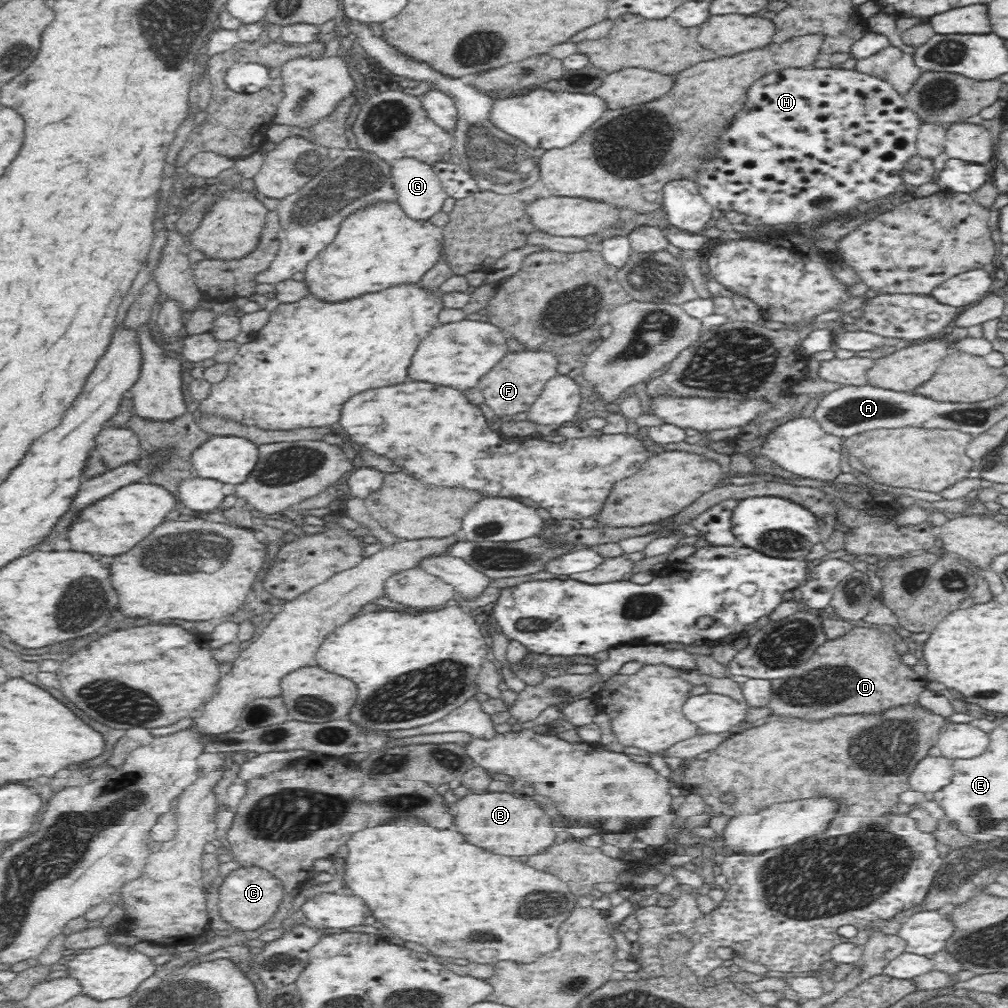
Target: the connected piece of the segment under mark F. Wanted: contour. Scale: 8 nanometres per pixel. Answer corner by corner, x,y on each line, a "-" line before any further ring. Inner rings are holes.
525,347
522,352
508,352
504,358
500,358
496,366
480,377
476,388
482,393
485,404
499,418
512,416
530,411
532,404
540,398
546,383
559,375
556,368
558,368
558,360
554,351

